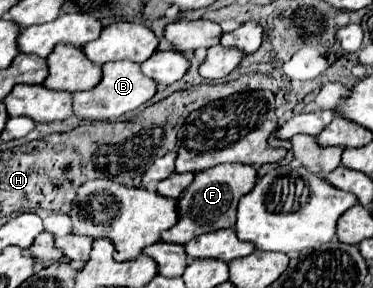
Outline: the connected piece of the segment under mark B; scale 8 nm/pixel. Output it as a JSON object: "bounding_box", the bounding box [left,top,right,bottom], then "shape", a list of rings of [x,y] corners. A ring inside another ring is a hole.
{"bounding_box":[74,62,156,120],"shape":[[[108,62],[102,66],[102,80],[86,92],[74,92],[74,114],[80,120],[116,120],[126,112],[136,110],[156,94],[156,82],[146,78],[134,62]]]}

